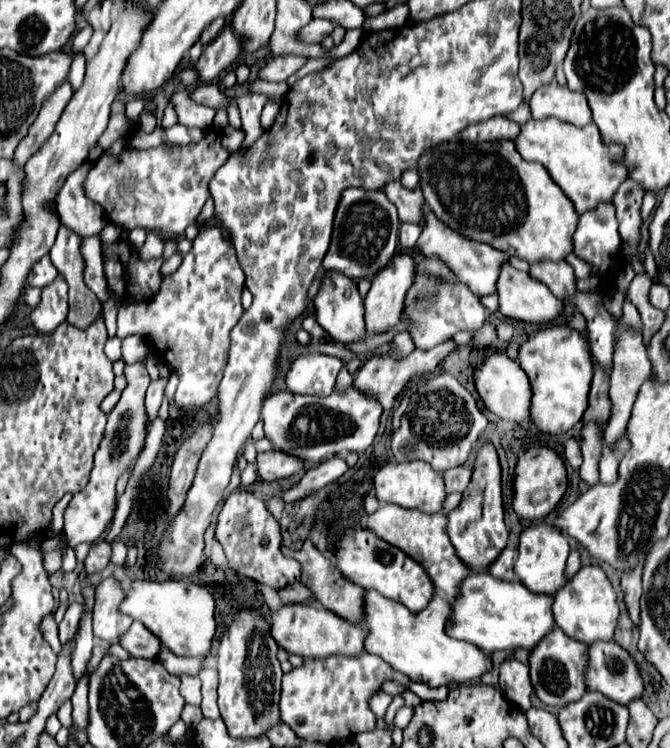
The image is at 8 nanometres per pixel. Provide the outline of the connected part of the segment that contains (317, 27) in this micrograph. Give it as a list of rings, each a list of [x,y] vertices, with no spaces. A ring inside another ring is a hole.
[[[311,20],[305,28],[299,30],[299,40],[305,44],[321,44],[325,40],[325,36],[331,34],[331,28],[335,28],[335,22],[329,20]]]

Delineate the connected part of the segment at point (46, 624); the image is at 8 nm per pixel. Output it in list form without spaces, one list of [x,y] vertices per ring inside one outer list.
[[[49,614],[49,616],[45,616],[45,618],[41,620],[39,628],[41,628],[41,634],[45,636],[45,640],[51,644],[53,652],[55,652],[55,654],[59,654],[61,642],[59,642],[59,636],[57,636],[57,622],[53,620],[53,616],[51,616],[51,614]]]

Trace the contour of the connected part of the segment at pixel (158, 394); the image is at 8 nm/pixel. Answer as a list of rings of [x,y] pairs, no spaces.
[[[159,378],[159,380],[153,380],[151,386],[147,388],[147,398],[145,398],[145,406],[147,406],[147,414],[151,416],[151,420],[157,416],[157,410],[163,402],[163,390],[167,386],[167,380],[165,378]]]

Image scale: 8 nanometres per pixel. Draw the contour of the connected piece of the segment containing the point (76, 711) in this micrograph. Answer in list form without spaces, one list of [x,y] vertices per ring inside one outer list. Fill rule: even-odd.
[[[87,670],[77,682],[75,694],[71,697],[72,720],[75,730],[85,730],[87,728],[87,718],[89,718],[89,702],[87,702],[87,692],[89,692],[89,674]]]

